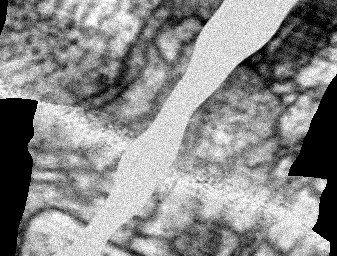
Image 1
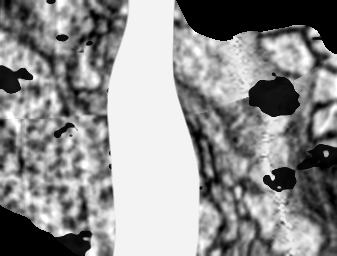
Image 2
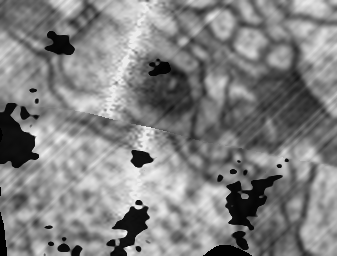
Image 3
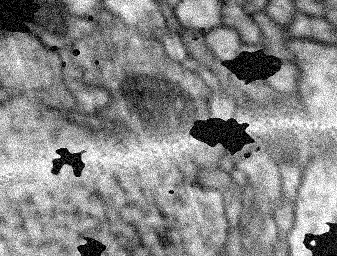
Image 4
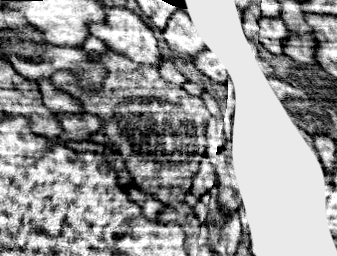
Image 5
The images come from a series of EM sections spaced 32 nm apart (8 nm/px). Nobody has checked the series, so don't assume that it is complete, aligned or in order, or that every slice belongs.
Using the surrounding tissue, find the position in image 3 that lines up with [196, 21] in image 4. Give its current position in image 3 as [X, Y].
[189, 0]

